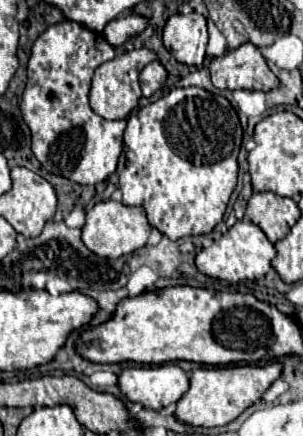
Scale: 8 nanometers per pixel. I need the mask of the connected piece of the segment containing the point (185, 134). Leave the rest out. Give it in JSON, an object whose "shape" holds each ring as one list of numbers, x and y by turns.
{"shape":[[200,87,172,89,162,99,134,111,126,121,124,145,126,167,120,173,120,191,124,205,142,205,148,221,170,239,210,233,224,217,230,195,236,187,238,151,242,143,242,127,230,101]]}

